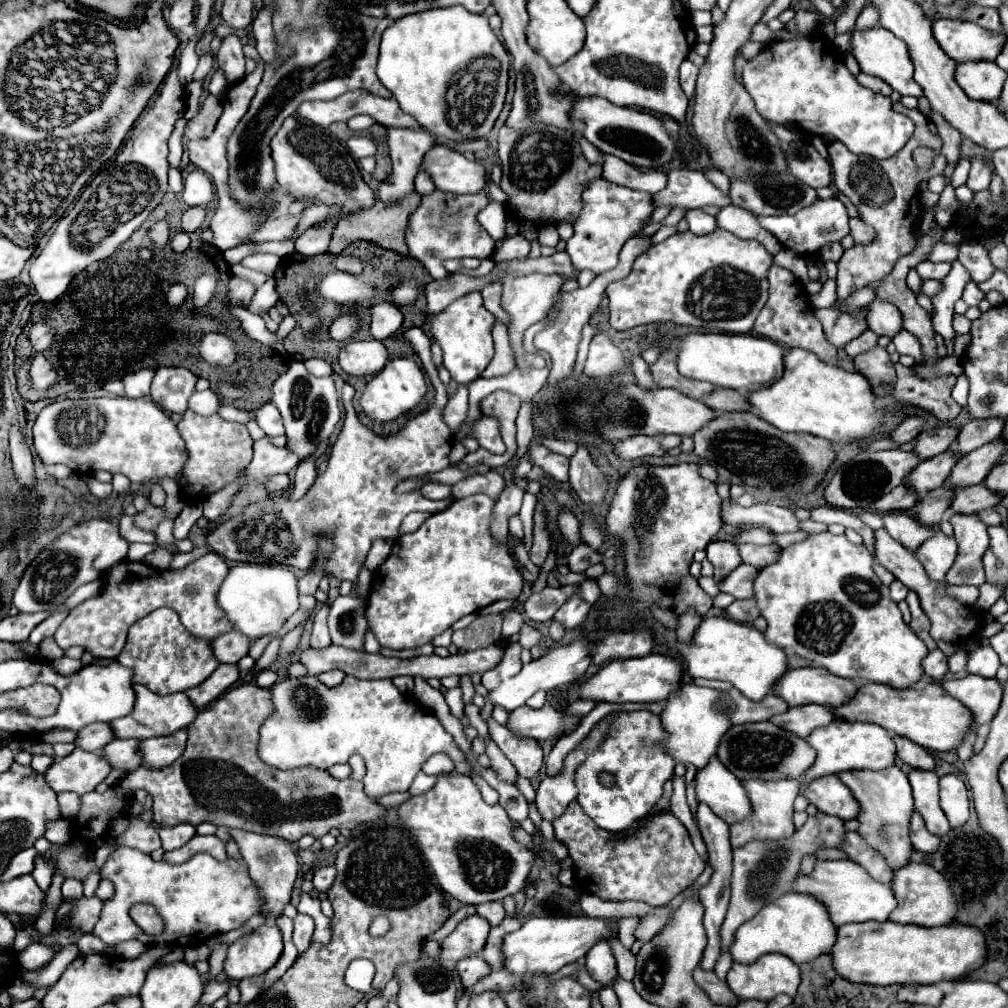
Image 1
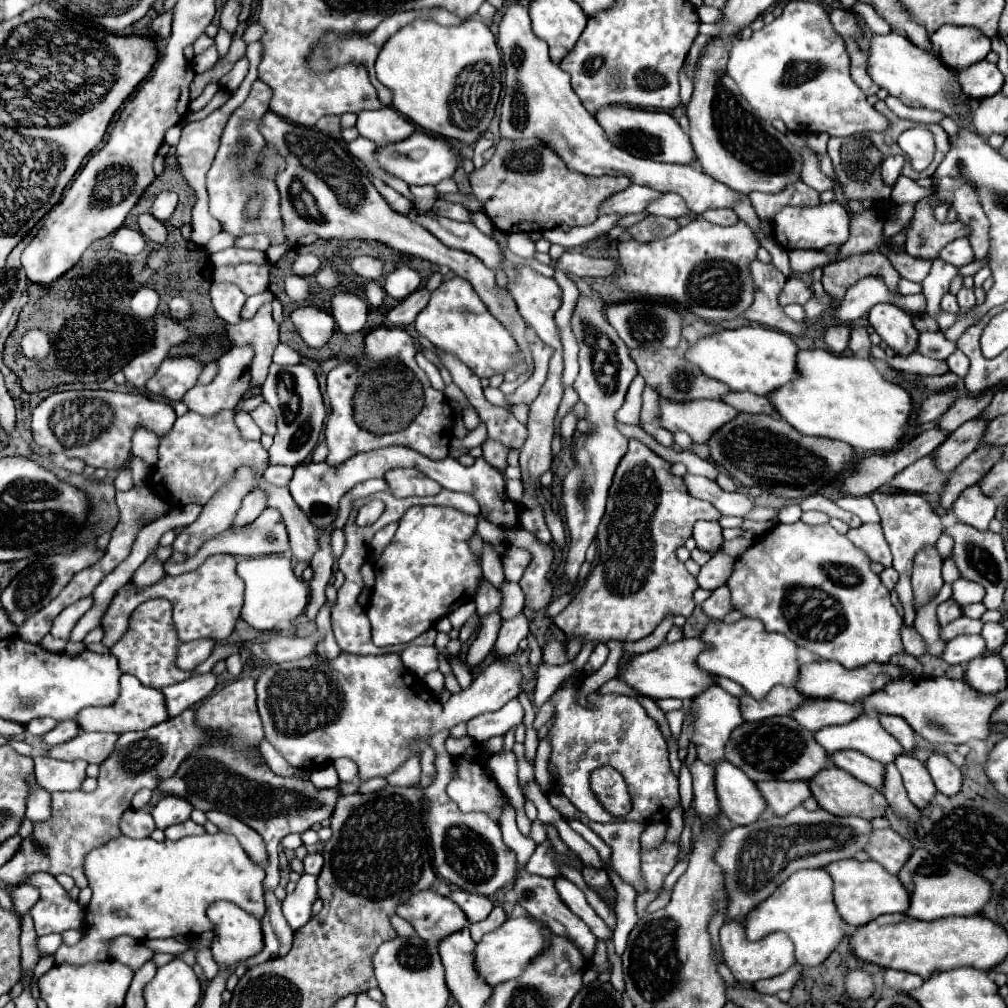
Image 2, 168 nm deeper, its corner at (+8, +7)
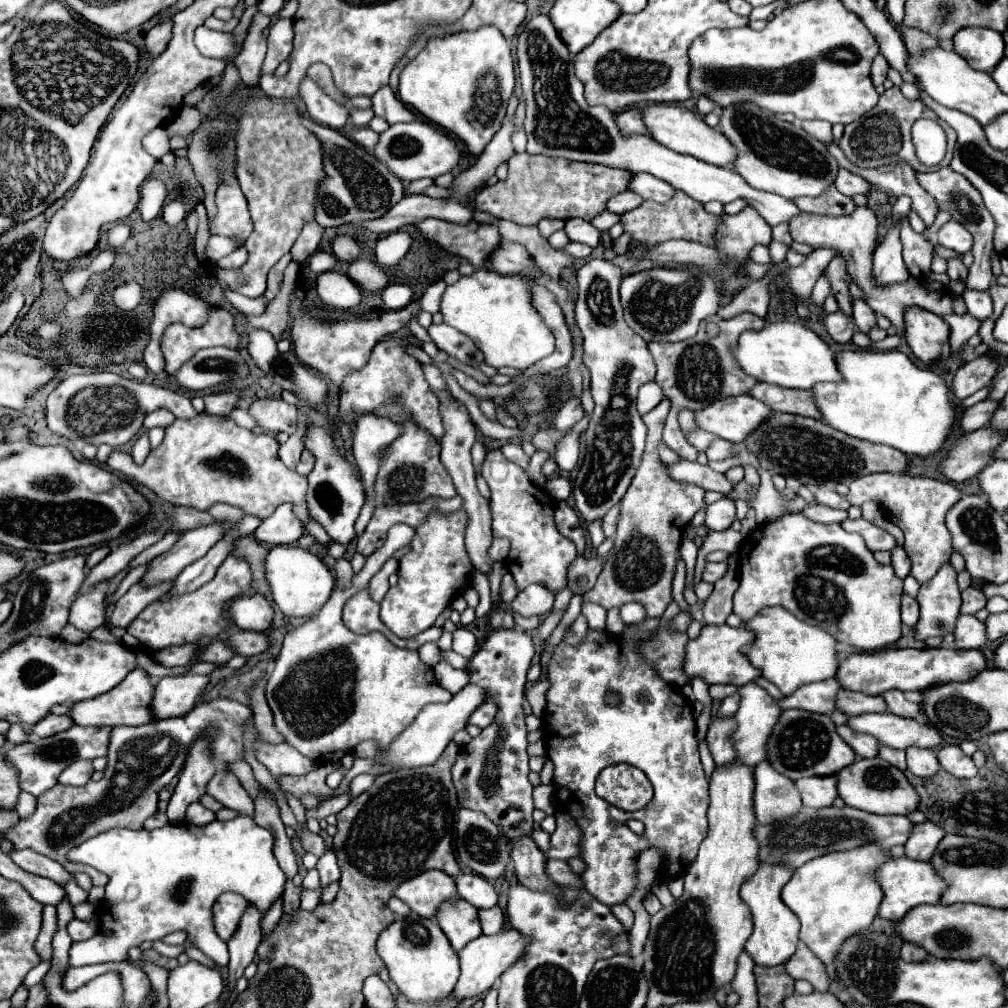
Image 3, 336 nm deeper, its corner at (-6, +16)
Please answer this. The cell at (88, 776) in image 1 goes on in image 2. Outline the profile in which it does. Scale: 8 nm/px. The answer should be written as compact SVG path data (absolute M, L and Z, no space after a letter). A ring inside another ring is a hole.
M47 755L35 757L35 777L37 783L49 793L55 791L75 791L81 787L87 769L87 761L61 761Z

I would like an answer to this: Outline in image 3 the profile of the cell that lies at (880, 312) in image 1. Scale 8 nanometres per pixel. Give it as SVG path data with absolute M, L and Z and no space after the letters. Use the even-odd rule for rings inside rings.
M909 308L905 312L905 340L913 354L925 364L951 356L949 324L933 312Z

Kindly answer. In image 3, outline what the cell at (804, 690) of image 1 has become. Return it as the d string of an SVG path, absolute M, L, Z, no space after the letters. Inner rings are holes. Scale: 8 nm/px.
M887 648L875 654L851 654L839 664L837 680L843 688L863 692L863 694L883 694L885 690L927 690L945 682L973 680L979 672L987 668L987 660L981 650L951 650L951 648Z

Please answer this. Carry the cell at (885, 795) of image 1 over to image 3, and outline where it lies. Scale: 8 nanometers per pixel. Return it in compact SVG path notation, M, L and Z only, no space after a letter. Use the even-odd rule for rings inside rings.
M845 724L845 726L837 726L837 732L839 732L839 736L855 750L855 754L857 754L859 758L873 758L873 756L877 756L879 742L877 742L873 736L859 734L859 732L855 732L853 728L847 728L847 724Z

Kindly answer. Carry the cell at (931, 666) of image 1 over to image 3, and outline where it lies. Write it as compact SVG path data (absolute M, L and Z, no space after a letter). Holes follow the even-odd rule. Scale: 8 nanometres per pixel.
M903 594L903 602L901 602L901 620L907 626L915 626L919 620L919 604L915 598L911 598L909 594Z

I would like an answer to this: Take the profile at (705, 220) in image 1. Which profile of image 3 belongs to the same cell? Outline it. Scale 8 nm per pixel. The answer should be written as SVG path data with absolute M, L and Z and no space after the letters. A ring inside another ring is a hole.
M635 174L631 178L631 184L627 186L627 190L639 194L643 200L653 200L653 202L667 202L673 196L673 188L671 184L667 184L665 180L659 180L651 174Z

